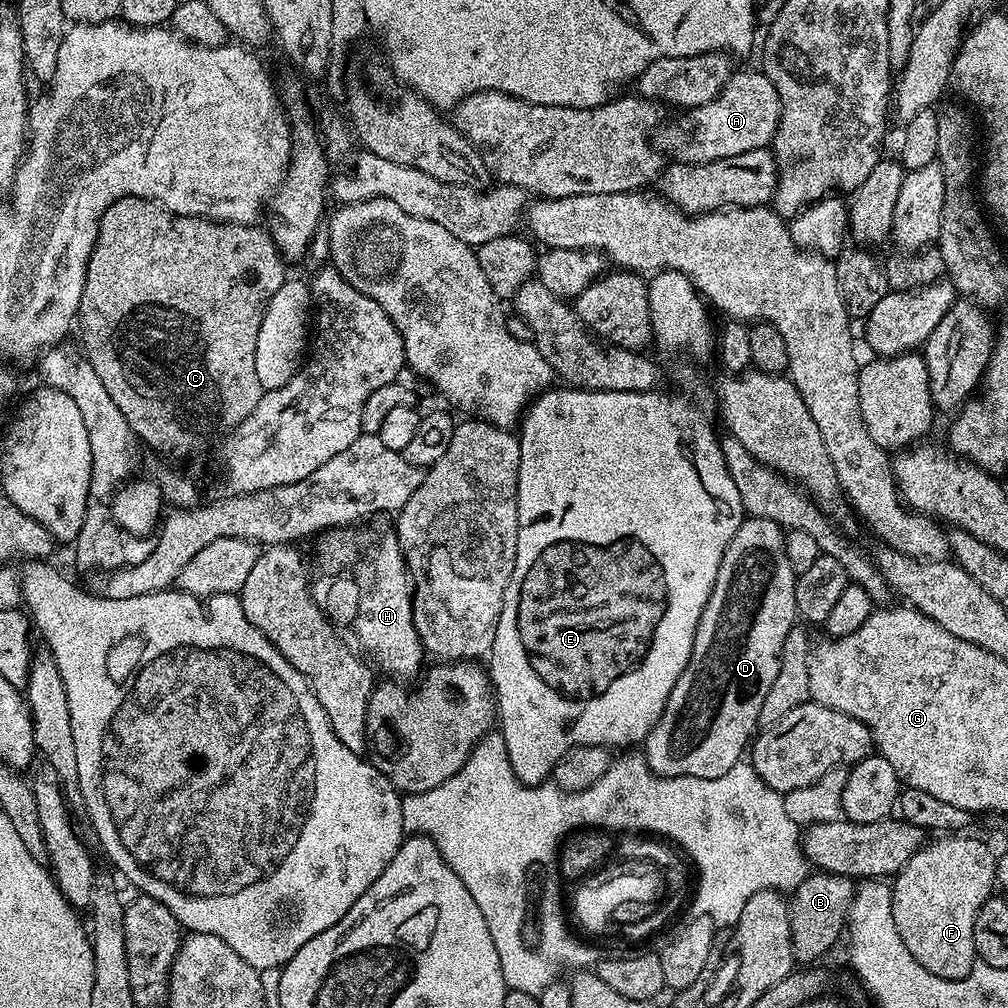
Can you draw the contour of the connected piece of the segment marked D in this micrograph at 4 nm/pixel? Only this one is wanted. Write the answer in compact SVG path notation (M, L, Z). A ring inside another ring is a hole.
M748 516L738 526L734 538L728 544L726 554L722 554L722 566L718 566L718 578L714 582L714 590L702 610L702 618L696 627L692 656L688 659L686 670L682 670L678 682L674 682L674 690L670 690L670 698L666 702L658 722L642 742L644 761L647 762L654 774L659 776L689 776L690 778L722 778L722 774L726 774L726 770L730 770L730 766L741 763L743 756L740 755L743 752L745 755L750 741L757 735L760 715L762 714L762 702L766 702L766 694L770 694L770 686L774 686L774 678L778 678L780 673L780 662L784 659L786 638L790 634L790 630L797 627L798 624L796 610L796 577L798 573L793 568L784 549L785 535L785 529L774 522L770 522L770 518Z

